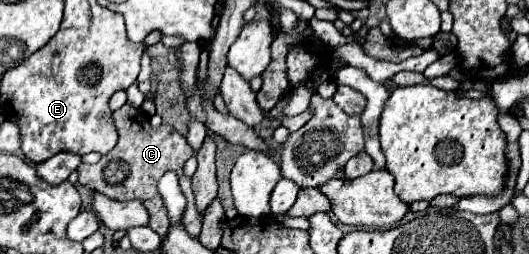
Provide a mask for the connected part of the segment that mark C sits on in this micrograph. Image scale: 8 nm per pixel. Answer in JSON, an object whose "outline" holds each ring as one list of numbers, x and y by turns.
{"outline":[[124,104,122,108,118,108,114,112,114,122,116,122,116,128,118,128,118,134,120,134,118,144,112,148,112,152,104,154,94,166,80,164,78,166,78,182,82,186,86,186,88,190,100,192,100,194,104,194,112,200,142,200,146,204,148,212,150,212,150,228,154,232,158,232,160,238,166,238,166,234,170,230,170,218,168,218,164,200,162,200,156,184,158,184,158,178,164,172,172,170,172,172,178,174,180,188,182,188,182,192,186,194,186,200,188,200,182,226,188,228,188,232,194,238,198,238,202,222,200,222,198,212,196,212,192,182,190,182,190,178,186,178,182,174,184,162,194,154,194,150,190,148,186,138,182,134,178,134,170,124,162,124,158,128,152,128,148,116,140,108,134,108,130,104]]}

